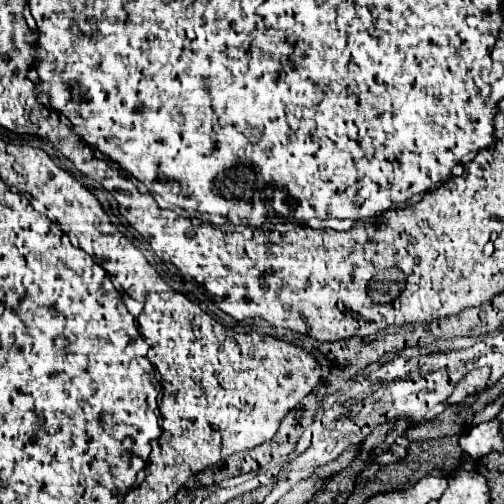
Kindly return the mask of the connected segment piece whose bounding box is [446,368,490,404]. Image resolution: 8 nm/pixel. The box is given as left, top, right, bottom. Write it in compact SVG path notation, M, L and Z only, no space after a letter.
M490 368L472 370L470 374L466 374L466 376L454 386L454 392L450 394L450 398L448 398L446 402L448 402L448 404L458 404L458 402L462 402L466 396L472 396L472 394L482 392L482 390L488 386L488 376L490 376Z

